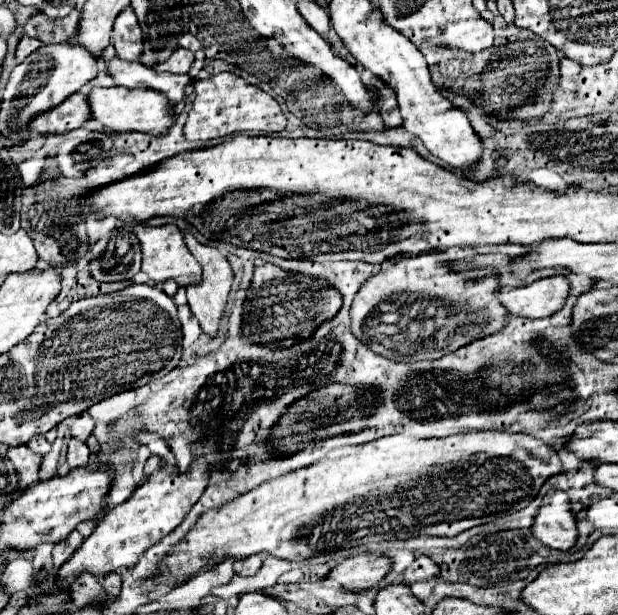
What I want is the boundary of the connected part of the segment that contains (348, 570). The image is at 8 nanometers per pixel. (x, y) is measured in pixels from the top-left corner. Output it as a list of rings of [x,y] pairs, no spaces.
[[[360,554],[334,566],[326,578],[338,582],[344,590],[360,592],[374,586],[388,572],[388,566],[390,560],[384,554]]]

